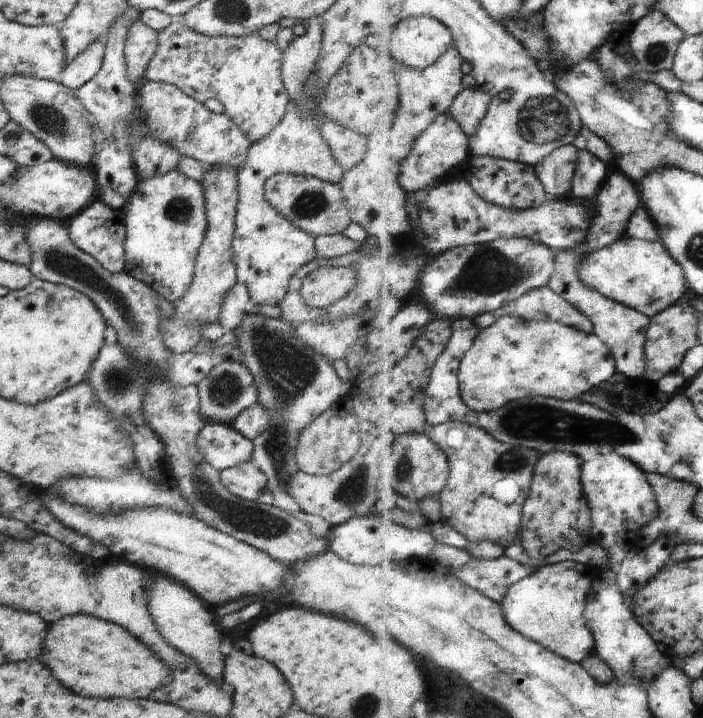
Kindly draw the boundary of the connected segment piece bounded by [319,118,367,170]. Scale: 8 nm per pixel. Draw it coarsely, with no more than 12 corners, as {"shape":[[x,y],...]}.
{"shape":[[328,118],[319,129],[344,170],[362,162],[367,137]]}

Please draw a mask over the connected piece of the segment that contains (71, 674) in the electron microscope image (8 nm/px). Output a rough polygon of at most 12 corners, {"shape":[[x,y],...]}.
{"shape":[[49,624],[42,656],[83,697],[149,699],[170,670],[122,626]]}

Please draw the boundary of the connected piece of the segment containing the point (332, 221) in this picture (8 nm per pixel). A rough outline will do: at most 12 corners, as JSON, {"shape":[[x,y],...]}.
{"shape":[[280,173],[268,209],[314,239],[351,223],[341,183]]}

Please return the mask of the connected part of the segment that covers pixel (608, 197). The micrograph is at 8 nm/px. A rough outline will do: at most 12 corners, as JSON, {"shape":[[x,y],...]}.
{"shape":[[612,174],[598,195],[588,242],[604,250],[644,206],[640,187]]}

